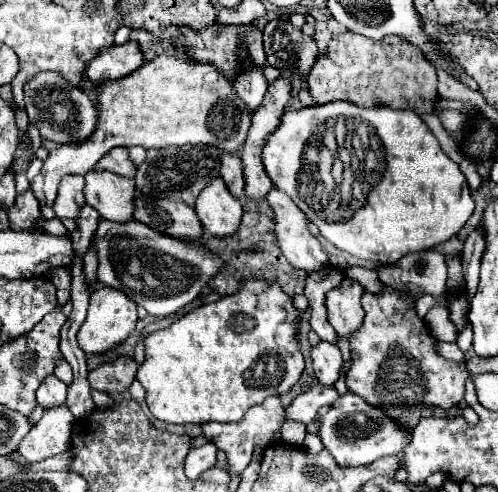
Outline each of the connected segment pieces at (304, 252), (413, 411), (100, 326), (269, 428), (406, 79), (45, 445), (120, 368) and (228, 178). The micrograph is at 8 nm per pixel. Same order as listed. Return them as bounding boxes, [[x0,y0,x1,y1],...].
[[267,191,327,273],[345,287,471,431],[77,287,137,355],[199,397,285,475],[307,31,439,115],[19,405,73,463],[89,357,137,395],[221,153,245,197]]

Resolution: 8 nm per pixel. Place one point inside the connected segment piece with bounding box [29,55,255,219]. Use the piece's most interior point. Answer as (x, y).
(172, 101)

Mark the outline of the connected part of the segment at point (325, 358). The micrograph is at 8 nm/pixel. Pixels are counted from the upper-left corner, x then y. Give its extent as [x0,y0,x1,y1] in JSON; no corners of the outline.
[311,341,343,387]

